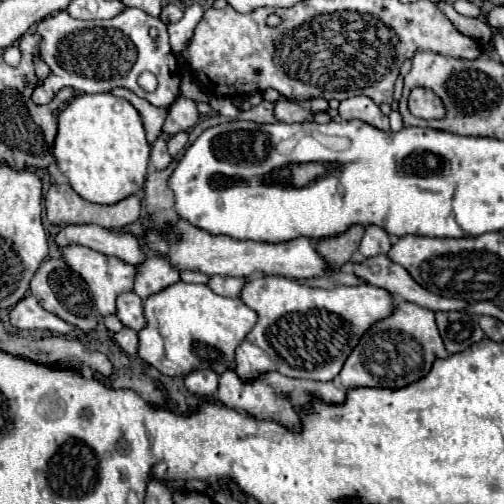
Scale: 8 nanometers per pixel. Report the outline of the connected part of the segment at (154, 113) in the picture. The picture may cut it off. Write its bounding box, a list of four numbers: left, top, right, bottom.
[111,89,167,143]

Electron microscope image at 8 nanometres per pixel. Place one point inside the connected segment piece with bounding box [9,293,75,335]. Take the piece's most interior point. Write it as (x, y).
(27, 314)

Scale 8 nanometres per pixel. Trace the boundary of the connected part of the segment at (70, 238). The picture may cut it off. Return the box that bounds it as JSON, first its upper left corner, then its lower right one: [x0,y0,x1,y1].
[55,225,141,265]

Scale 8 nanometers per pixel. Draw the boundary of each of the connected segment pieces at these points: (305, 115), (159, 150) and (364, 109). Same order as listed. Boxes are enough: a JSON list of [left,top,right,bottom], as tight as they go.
[[275,97,313,123],[151,139,171,171],[339,95,389,131]]

